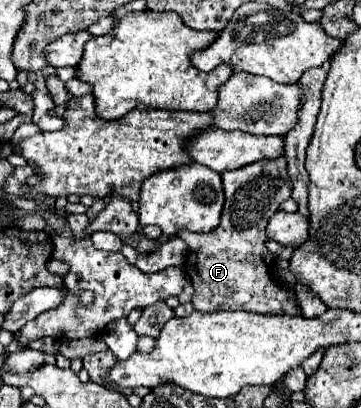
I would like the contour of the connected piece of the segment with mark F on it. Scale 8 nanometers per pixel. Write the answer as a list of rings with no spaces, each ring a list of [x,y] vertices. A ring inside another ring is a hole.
[[[286,157],[256,161],[222,173],[226,203],[220,225],[212,233],[178,233],[190,247],[184,271],[194,285],[192,305],[198,311],[254,311],[300,315],[292,293],[274,275],[274,255],[266,247],[268,219],[290,197]]]

